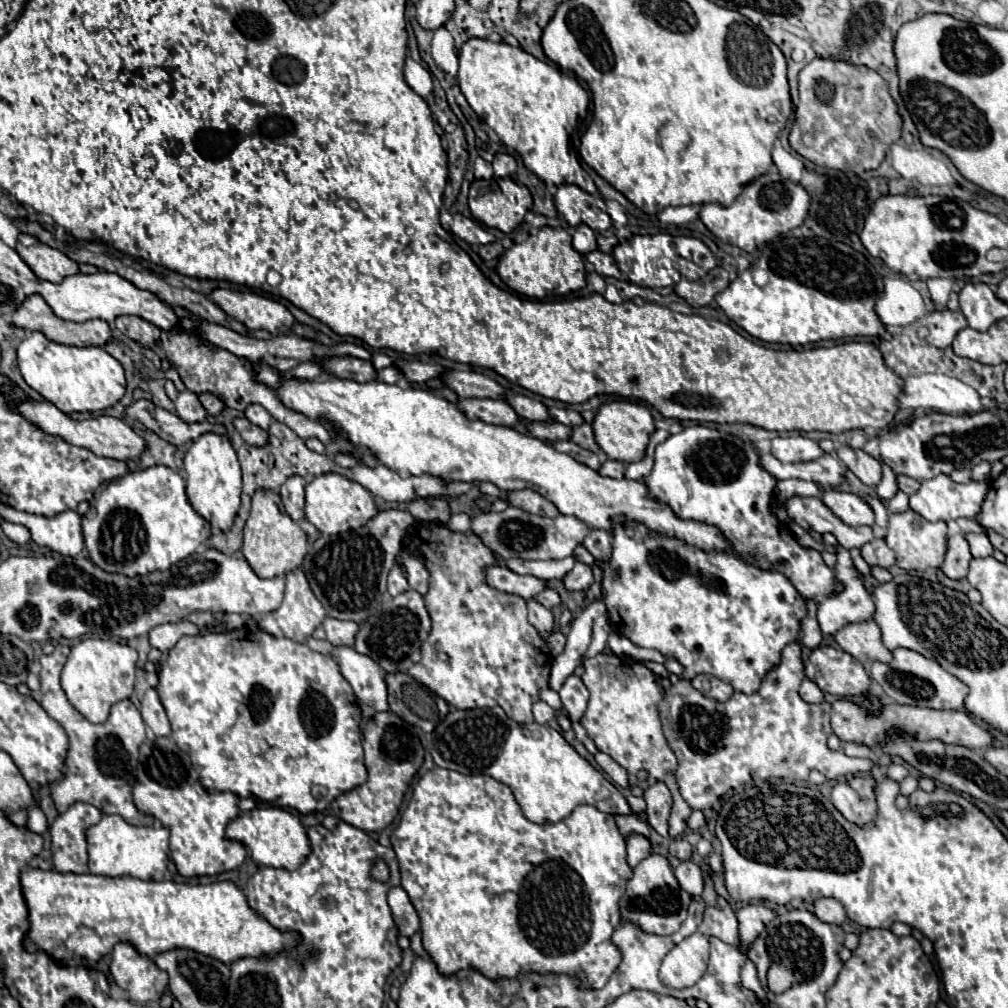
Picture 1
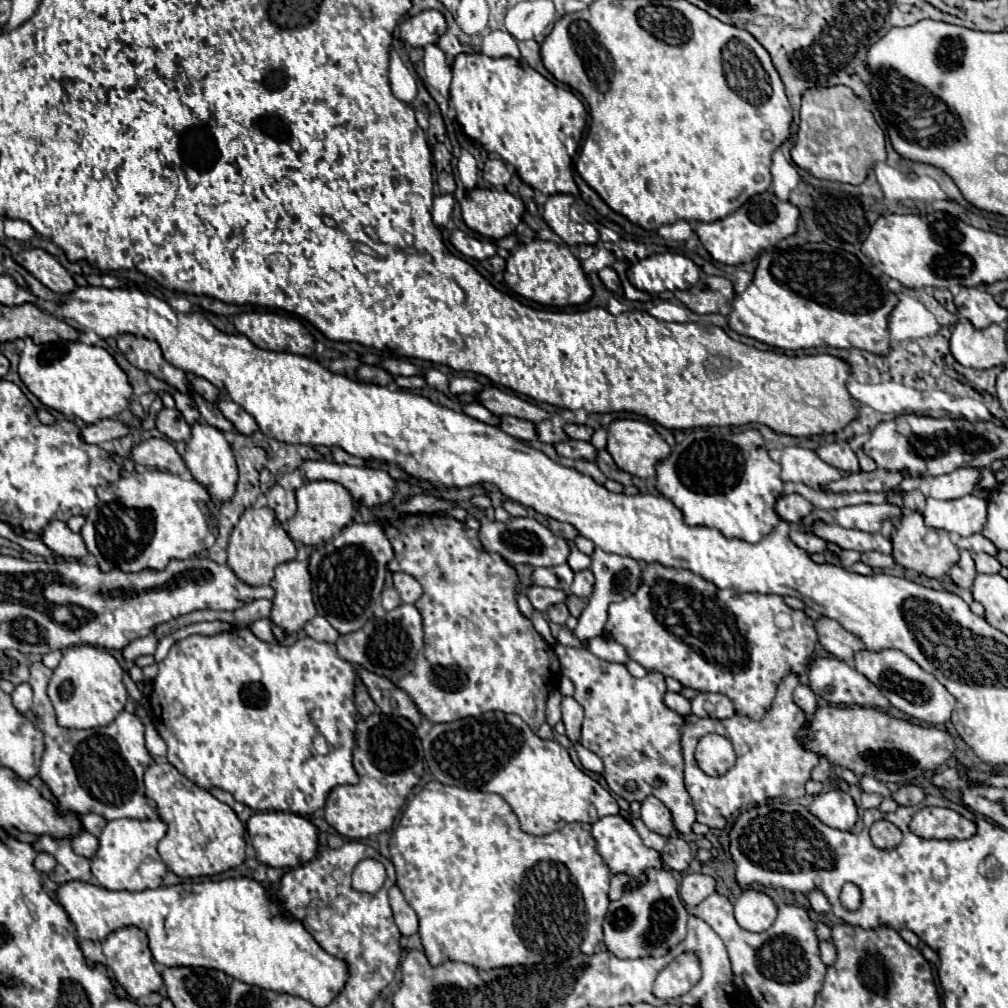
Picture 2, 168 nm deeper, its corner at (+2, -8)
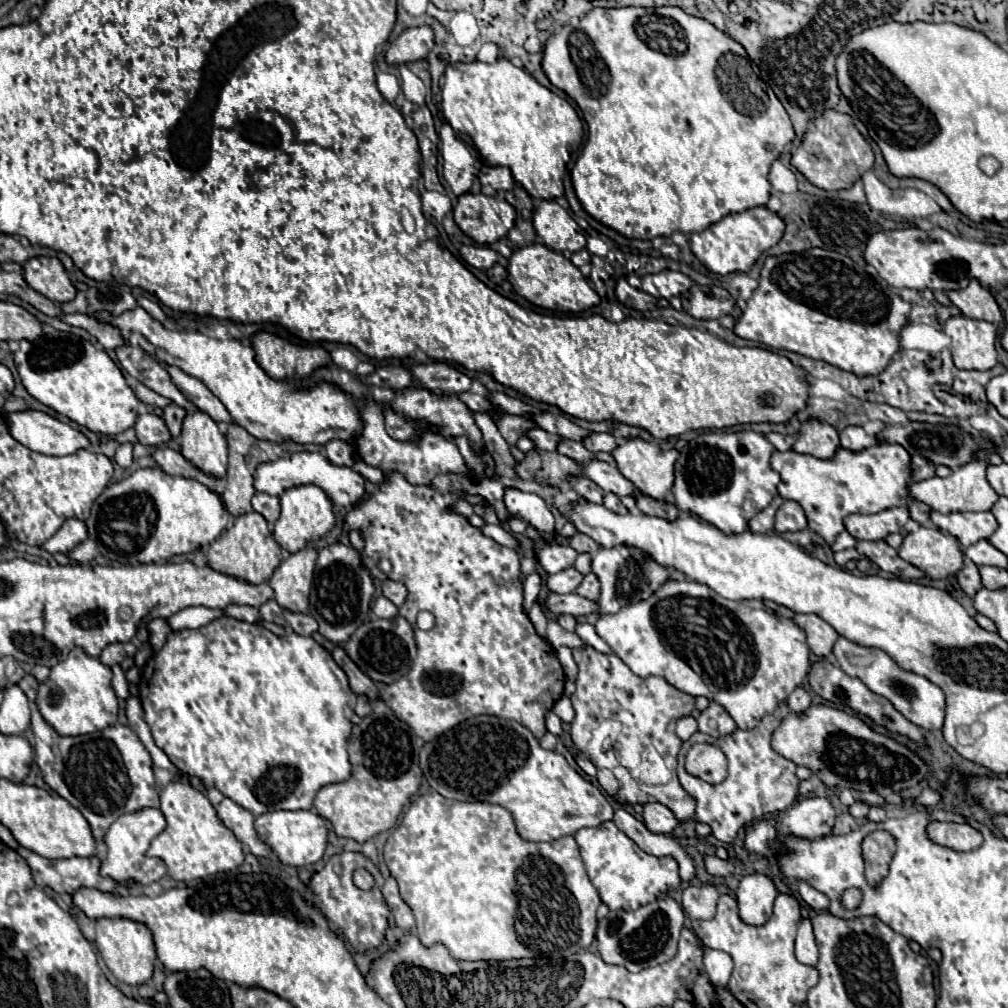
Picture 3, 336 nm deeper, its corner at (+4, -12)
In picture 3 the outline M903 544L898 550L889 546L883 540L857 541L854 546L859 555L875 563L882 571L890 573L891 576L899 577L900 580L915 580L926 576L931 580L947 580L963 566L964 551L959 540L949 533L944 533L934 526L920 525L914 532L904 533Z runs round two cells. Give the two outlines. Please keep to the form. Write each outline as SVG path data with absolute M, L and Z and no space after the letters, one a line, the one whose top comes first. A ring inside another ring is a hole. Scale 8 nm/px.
M920 525L914 532L904 533L899 557L931 580L947 580L963 566L964 551L959 540L934 526Z
M883 540L857 541L854 546L859 555L875 563L882 571L890 573L891 576L899 577L900 580L915 580L924 576L919 568L915 568L899 557L898 550L889 546Z

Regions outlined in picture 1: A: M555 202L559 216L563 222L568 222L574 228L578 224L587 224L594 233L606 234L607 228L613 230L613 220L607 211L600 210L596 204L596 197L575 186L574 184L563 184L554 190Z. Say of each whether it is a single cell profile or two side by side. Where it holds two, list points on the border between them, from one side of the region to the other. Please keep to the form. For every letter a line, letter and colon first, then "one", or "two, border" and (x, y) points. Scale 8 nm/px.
A: one

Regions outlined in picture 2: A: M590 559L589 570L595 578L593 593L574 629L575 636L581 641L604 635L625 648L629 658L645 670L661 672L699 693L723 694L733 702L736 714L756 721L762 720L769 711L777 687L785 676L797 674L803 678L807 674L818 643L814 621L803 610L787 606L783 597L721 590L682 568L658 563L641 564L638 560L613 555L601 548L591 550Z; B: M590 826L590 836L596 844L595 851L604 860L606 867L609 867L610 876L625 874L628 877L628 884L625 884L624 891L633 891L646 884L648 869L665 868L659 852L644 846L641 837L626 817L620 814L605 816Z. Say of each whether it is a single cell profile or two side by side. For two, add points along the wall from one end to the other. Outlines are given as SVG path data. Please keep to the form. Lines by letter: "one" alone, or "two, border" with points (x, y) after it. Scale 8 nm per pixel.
A: two, border (642, 564), (643, 582), (627, 598), (608, 607), (602, 630), (604, 634)
B: one

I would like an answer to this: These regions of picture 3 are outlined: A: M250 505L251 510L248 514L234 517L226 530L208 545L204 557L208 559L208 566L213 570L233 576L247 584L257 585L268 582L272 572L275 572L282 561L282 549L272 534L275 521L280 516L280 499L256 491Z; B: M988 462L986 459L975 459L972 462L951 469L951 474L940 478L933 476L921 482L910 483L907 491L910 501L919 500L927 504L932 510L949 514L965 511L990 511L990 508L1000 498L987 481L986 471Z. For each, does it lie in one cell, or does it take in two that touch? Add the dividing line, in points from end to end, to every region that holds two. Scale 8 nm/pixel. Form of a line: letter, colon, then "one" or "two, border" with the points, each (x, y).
A: two, border (251, 510), (256, 511), (266, 521), (267, 526), (271, 530)
B: one

